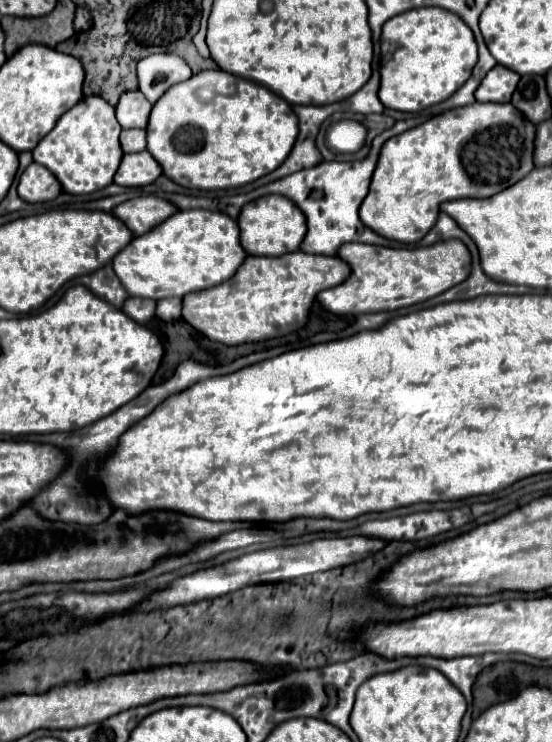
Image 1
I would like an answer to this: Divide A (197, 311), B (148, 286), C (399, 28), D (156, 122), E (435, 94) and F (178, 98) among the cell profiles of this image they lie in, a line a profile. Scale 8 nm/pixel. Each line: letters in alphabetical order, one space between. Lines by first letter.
A
B
C E
D F

